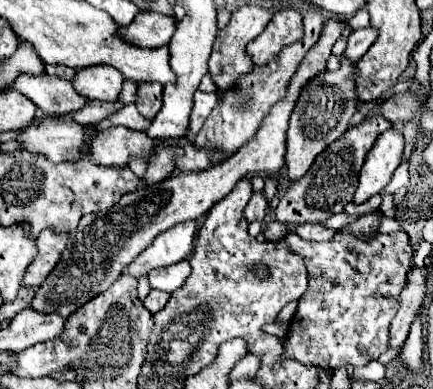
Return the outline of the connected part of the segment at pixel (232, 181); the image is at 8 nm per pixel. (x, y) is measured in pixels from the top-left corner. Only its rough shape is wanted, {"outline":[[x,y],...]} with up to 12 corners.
{"outline":[[324,25],[250,143],[84,215],[30,309],[68,319],[160,233],[284,169],[290,113],[346,25]]}

